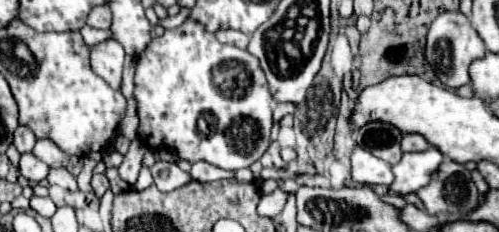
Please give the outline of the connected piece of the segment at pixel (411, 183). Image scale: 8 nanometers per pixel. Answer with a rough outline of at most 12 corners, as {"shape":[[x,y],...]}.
{"shape":[[441,152],[403,154],[389,188],[401,196],[417,192],[437,170]]}

